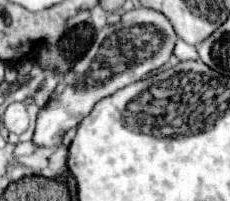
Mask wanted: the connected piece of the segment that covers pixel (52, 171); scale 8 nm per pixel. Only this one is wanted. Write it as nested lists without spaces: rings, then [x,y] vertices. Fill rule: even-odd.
[[[59,146],[59,148],[51,154],[48,167],[43,169],[40,175],[46,178],[58,178],[67,171],[67,148],[65,148],[65,146]]]

